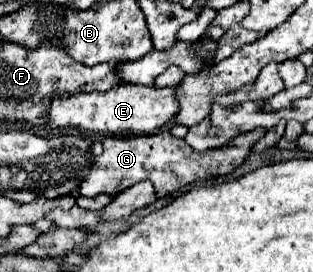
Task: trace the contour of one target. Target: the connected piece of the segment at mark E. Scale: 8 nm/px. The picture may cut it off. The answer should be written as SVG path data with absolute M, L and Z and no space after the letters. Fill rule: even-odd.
M122 84L108 92L74 94L68 98L54 98L50 106L50 120L46 128L80 128L102 136L124 136L124 134L154 134L166 128L168 122L178 114L180 106L174 88L150 88L140 84Z

